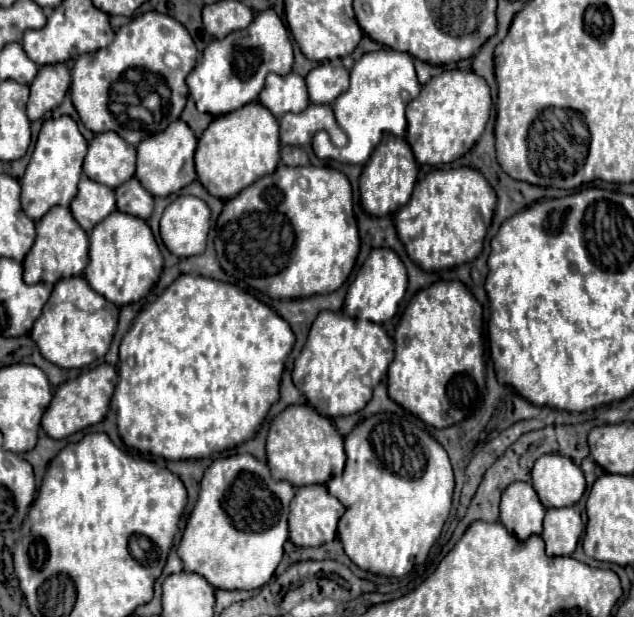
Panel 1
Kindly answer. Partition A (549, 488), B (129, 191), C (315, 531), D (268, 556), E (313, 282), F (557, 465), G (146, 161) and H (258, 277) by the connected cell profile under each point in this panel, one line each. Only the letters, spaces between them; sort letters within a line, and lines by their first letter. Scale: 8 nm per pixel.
A F
B
C
D
E H
G

